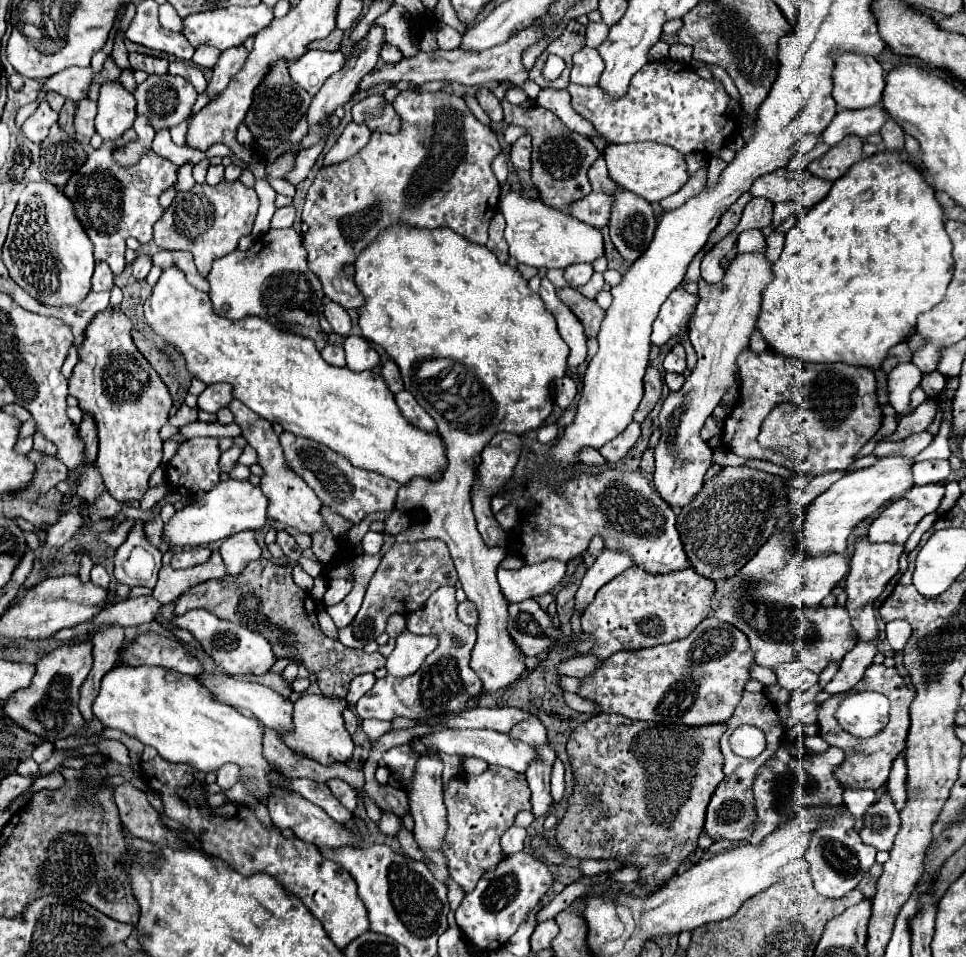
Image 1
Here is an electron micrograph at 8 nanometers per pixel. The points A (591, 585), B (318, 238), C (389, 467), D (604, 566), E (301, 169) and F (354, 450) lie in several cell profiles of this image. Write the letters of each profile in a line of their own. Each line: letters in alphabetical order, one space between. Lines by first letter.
A D
B
C F
E

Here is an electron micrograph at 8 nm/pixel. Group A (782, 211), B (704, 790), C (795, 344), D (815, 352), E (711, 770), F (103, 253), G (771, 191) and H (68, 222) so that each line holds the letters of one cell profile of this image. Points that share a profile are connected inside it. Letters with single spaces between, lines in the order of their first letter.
A
B E
C D
F
G
H

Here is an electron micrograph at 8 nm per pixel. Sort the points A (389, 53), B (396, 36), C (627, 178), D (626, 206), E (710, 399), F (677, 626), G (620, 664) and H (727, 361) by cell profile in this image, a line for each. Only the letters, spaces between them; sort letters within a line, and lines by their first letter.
A
B
C
D
E H
F
G

